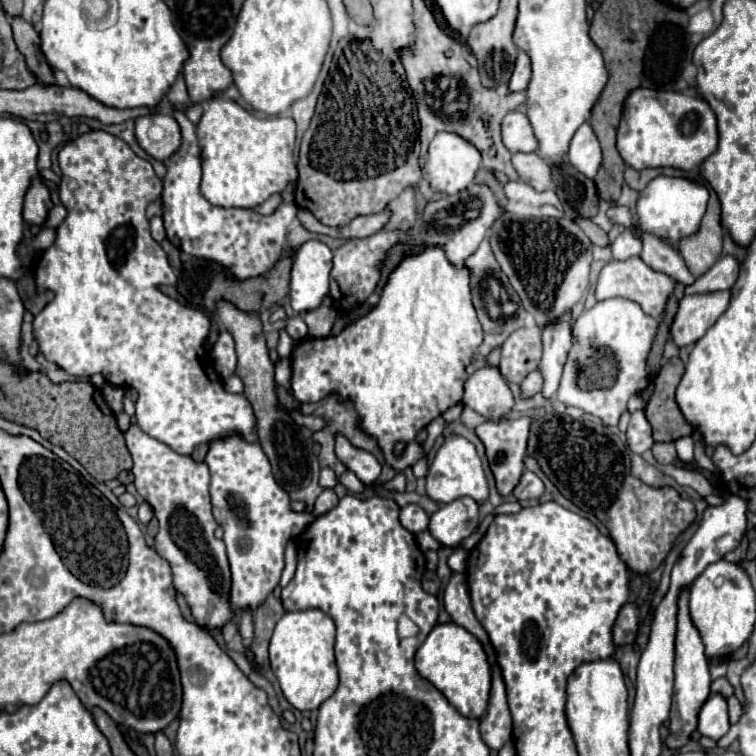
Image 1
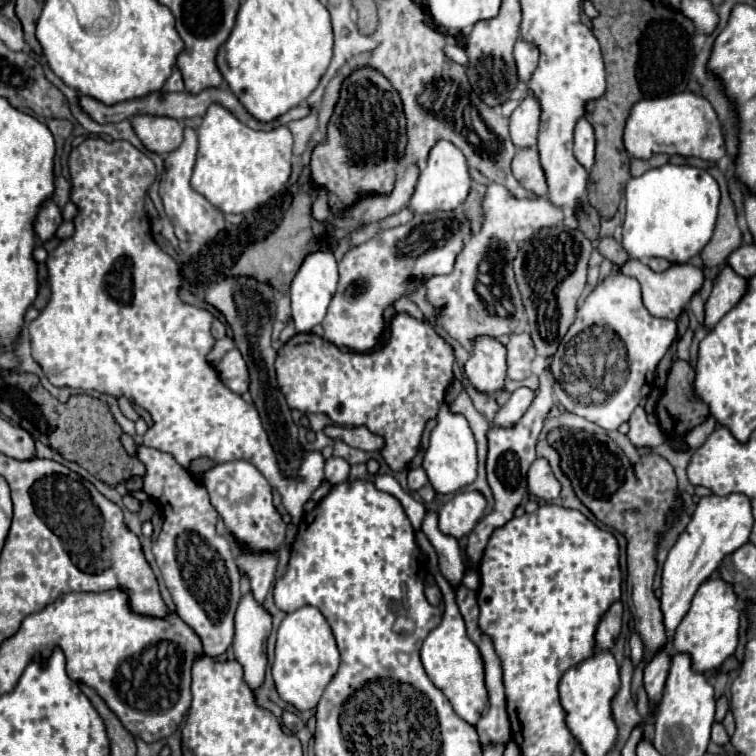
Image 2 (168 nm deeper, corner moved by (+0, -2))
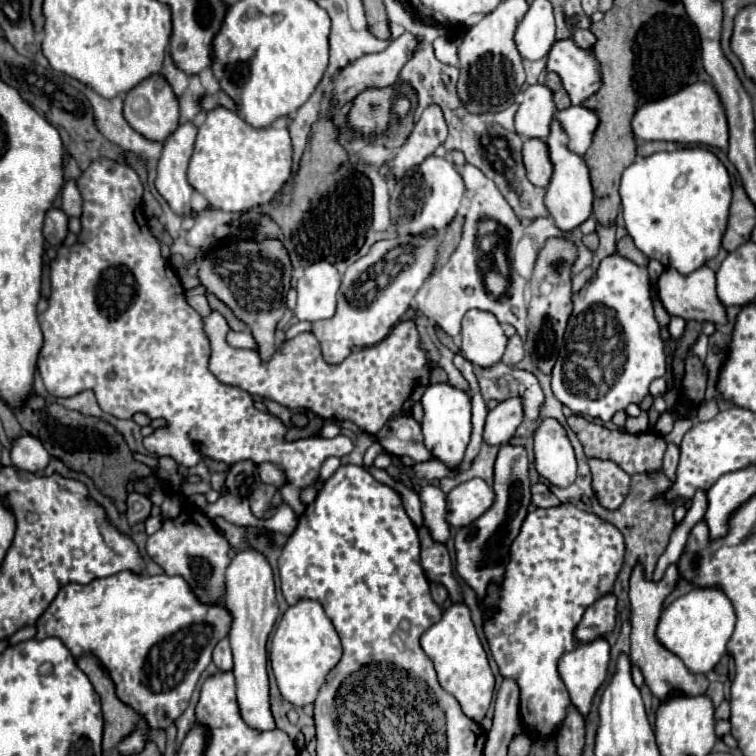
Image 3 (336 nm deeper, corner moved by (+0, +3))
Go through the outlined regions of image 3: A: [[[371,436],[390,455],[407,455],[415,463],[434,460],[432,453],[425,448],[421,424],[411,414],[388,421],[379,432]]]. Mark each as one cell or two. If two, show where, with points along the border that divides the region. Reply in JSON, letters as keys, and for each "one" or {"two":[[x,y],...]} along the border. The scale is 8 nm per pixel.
{"A":"one"}

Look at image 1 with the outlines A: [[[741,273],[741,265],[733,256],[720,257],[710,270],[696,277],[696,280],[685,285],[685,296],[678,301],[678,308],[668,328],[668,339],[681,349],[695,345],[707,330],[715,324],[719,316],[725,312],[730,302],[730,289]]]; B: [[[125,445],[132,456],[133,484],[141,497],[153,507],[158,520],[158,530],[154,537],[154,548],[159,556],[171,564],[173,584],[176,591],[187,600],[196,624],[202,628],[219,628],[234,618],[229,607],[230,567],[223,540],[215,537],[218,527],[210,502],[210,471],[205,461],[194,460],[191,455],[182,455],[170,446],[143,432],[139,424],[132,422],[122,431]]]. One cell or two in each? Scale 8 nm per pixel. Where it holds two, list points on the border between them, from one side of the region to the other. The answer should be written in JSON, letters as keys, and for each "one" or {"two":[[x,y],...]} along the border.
{"A":{"two":[[729,290],[723,289],[685,295]]},"B":"one"}

